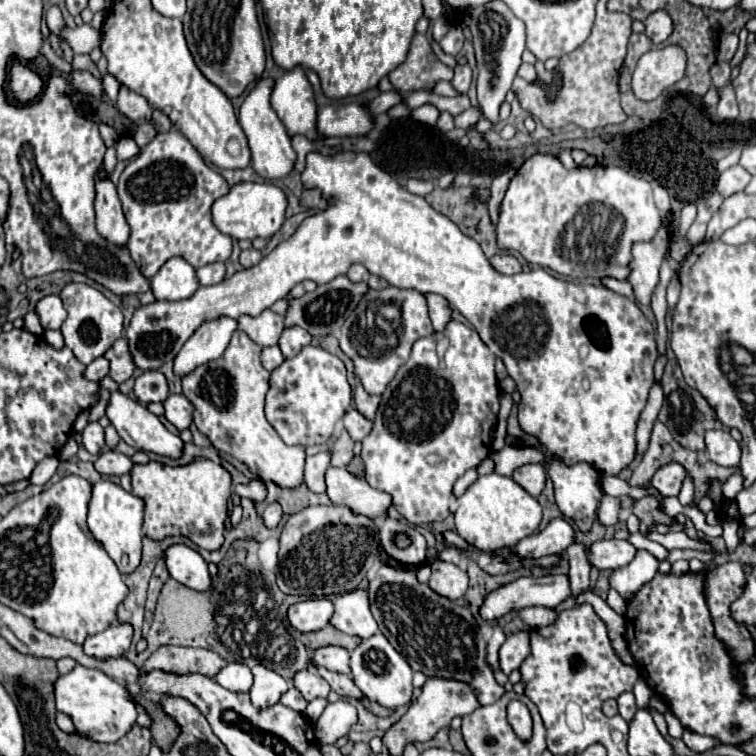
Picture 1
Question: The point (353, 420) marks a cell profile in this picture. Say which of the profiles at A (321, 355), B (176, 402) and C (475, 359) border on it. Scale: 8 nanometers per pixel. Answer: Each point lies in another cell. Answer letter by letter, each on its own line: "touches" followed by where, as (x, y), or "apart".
A: touches (345, 413)
B: apart
C: touches (369, 432)

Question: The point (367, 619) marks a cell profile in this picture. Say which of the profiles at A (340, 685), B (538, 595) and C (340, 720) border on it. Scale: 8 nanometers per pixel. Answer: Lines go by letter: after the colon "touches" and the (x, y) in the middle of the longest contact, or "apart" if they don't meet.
A: apart
B: apart
C: apart

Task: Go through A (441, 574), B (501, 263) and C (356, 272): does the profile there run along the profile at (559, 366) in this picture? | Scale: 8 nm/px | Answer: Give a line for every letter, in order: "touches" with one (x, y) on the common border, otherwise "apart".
A: apart
B: touches (500, 271)
C: touches (359, 263)

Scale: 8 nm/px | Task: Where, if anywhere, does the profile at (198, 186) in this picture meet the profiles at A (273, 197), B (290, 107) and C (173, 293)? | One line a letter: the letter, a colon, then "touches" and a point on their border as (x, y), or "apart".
A: touches (213, 220)
B: apart
C: touches (172, 257)

